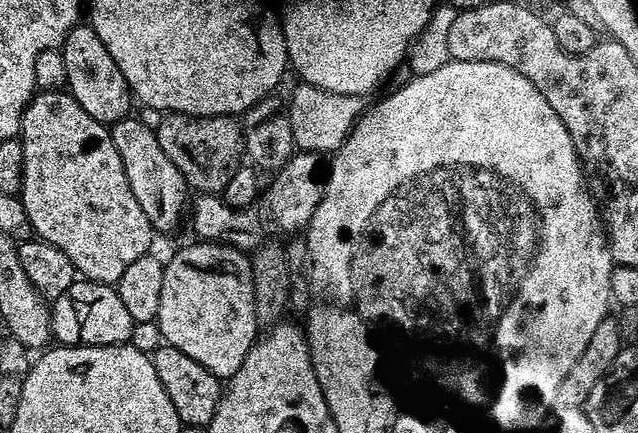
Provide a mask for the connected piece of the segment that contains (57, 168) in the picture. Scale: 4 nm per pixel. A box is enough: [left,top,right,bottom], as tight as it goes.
[19,90,155,284]

